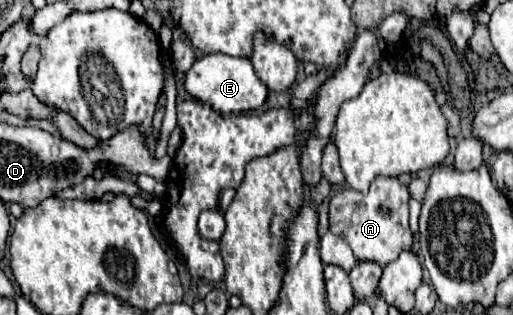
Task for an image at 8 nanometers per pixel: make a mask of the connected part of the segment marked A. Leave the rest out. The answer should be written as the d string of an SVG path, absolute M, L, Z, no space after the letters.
M377 176L367 194L361 194L349 186L335 192L329 202L329 230L351 246L357 260L373 260L381 266L389 264L401 250L409 250L413 244L409 230L407 186L393 176Z

